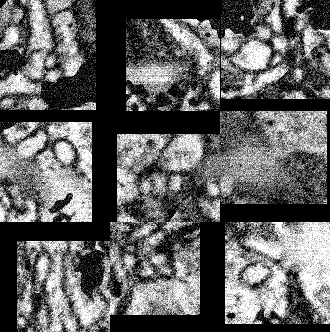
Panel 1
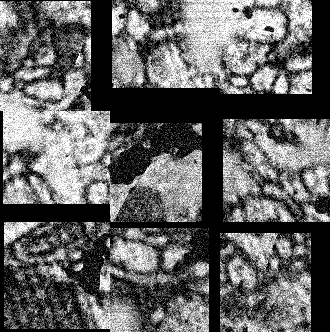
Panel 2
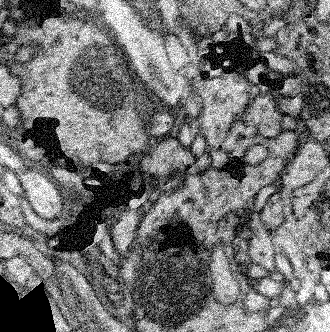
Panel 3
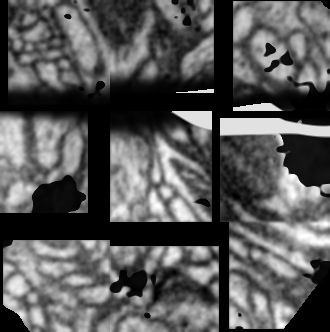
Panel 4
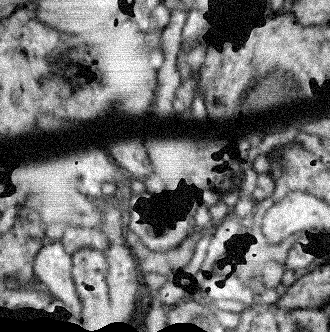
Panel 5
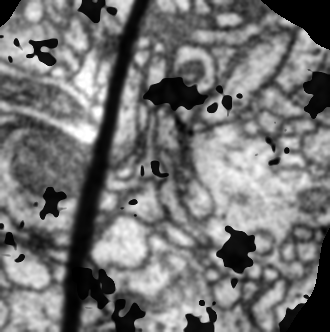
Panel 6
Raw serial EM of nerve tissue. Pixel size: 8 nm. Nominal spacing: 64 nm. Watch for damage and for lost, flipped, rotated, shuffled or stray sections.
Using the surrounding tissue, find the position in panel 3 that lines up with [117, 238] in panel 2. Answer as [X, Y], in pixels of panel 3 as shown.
[38, 221]

